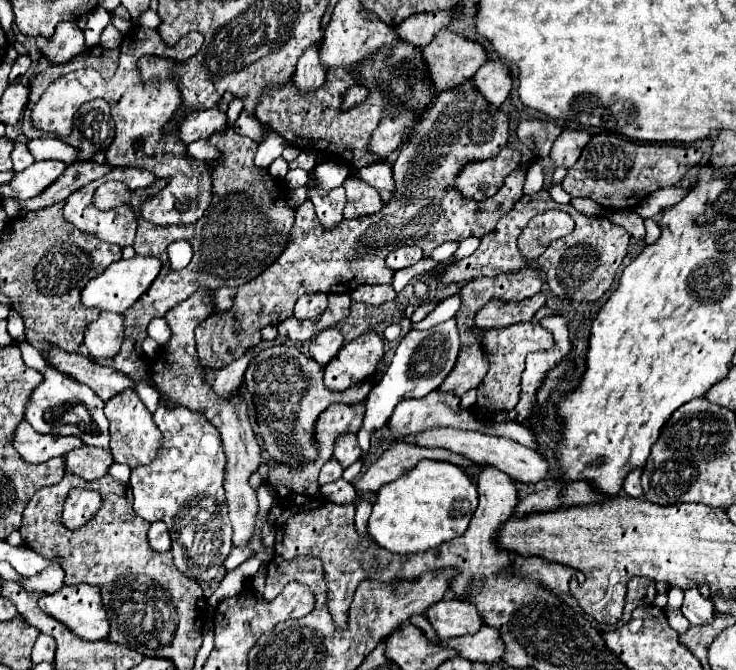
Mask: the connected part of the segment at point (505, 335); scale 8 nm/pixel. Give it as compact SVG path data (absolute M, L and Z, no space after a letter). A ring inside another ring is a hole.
M537 319L515 323L503 329L477 329L477 335L481 337L485 353L489 355L491 361L489 373L477 387L477 405L481 405L481 409L493 409L493 411L515 409L521 395L521 373L525 369L527 353L553 347L553 335L545 327L541 327Z

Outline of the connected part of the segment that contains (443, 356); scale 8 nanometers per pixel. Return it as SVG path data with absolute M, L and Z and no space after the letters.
M455 319L439 323L427 331L409 331L401 339L387 373L383 375L383 379L379 383L373 385L371 393L367 395L367 405L365 405L367 411L365 411L363 429L361 429L361 433L357 433L357 439L359 439L359 445L363 451L369 451L373 433L377 433L379 429L385 427L385 423L389 421L389 417L399 401L403 401L407 397L425 397L427 393L439 389L439 385L445 381L445 377L453 371L453 367L457 363L459 347L461 347L461 339L459 339L459 329L457 329Z

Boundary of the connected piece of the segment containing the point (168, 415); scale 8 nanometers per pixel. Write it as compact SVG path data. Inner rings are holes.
M159 405L153 419L163 433L163 441L157 457L149 465L141 465L131 473L133 509L149 523L163 521L169 525L173 563L181 575L195 579L197 583L213 581L233 547L233 531L223 491L225 453L221 449L219 433L203 413L187 407L165 409L165 405ZM189 525L201 527L201 545L193 551L193 559L189 559L187 551L177 543L181 531Z

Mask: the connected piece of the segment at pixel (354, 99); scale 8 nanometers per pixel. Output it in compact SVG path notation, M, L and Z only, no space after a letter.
M365 87L349 89L349 91L345 93L345 107L343 107L343 109L349 109L349 107L353 107L355 103L359 103L361 99L365 99L365 93L367 93L367 89L365 89Z

